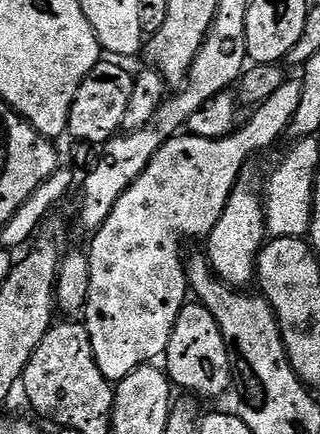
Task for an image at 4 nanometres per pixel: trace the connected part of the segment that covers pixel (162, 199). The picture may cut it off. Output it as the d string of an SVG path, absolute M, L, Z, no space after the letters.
M286 80L281 88L255 106L254 114L246 120L245 126L244 122L238 125L227 137L200 138L185 132L167 140L167 144L163 144L163 148L151 156L131 188L127 188L127 192L115 200L115 208L111 208L107 220L103 220L103 224L92 235L93 243L87 246L91 284L83 311L83 325L89 333L95 364L99 364L99 372L103 372L110 384L121 382L135 372L135 368L164 359L171 344L175 320L191 294L185 275L187 258L181 255L185 241L188 238L208 239L215 224L219 224L219 216L223 216L223 208L227 208L227 200L242 177L241 169L245 161L252 154L275 145L281 137L286 137L295 112L299 112L300 95L300 81Z

